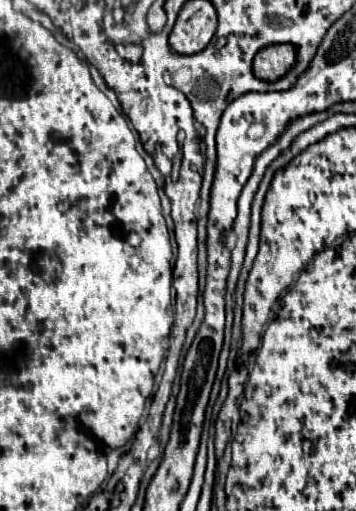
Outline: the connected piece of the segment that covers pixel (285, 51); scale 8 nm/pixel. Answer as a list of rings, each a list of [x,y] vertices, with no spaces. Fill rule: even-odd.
[[[269,45],[255,55],[253,71],[263,81],[277,81],[295,63],[295,49],[291,45]]]

